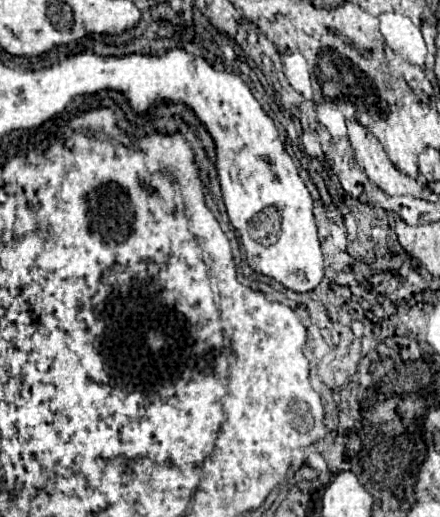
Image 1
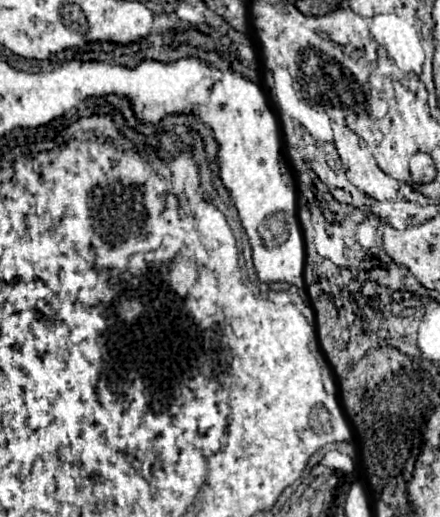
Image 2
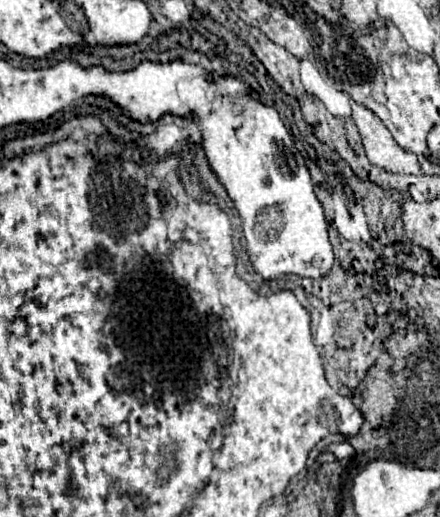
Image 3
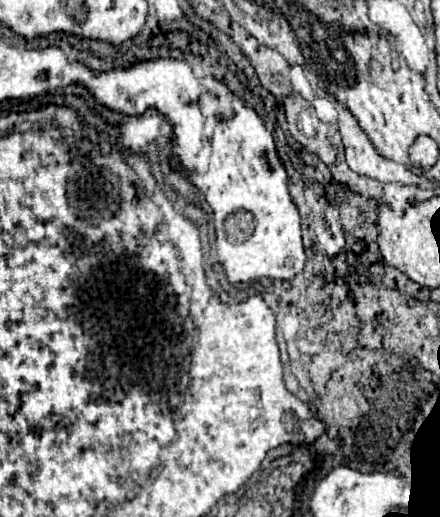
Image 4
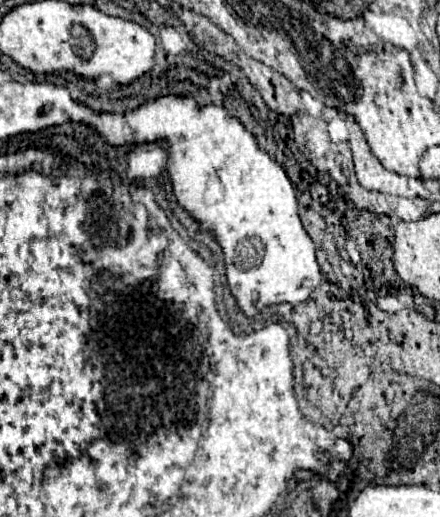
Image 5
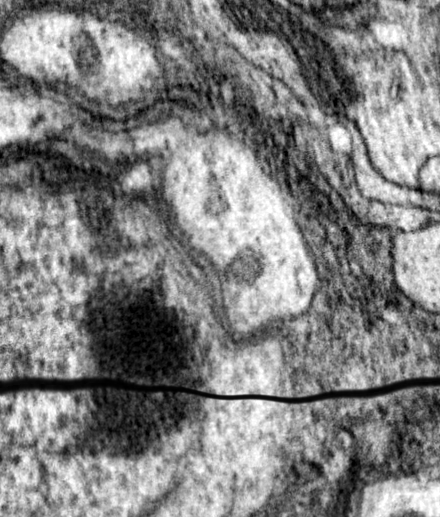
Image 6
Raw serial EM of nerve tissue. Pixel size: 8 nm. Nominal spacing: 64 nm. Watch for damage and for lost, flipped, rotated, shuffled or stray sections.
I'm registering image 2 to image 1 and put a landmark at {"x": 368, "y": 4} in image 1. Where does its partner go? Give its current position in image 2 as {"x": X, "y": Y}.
{"x": 360, "y": 6}

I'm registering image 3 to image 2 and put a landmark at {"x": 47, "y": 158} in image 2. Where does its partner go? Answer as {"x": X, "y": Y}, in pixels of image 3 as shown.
{"x": 46, "y": 152}

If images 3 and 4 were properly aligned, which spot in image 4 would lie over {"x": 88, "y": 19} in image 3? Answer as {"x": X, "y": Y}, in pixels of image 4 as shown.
{"x": 82, "y": 0}

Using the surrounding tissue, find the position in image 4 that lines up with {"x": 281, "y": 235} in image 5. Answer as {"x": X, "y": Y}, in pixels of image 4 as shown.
{"x": 267, "y": 215}

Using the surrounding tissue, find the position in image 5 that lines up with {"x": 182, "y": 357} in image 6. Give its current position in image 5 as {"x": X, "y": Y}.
{"x": 182, "y": 350}

